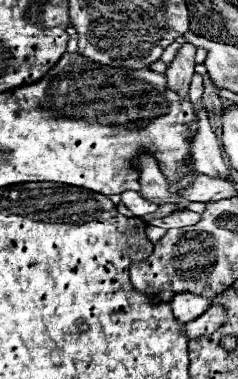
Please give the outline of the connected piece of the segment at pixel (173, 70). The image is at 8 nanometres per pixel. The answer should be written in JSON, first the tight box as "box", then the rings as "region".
{"box":[164,44,196,98],"region":[[[182,44],[182,48],[174,56],[174,60],[168,64],[168,70],[164,74],[168,80],[168,88],[182,98],[188,96],[188,86],[196,66],[194,54],[196,54],[196,48],[192,48],[192,44]]]}

